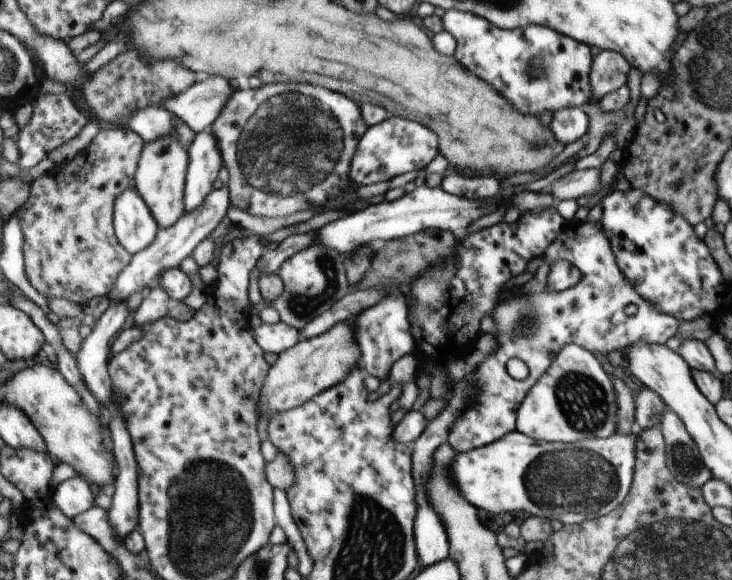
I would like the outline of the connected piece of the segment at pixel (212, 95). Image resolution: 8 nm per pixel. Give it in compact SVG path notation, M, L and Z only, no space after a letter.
M209 76L183 92L165 98L159 108L181 119L195 134L208 131L234 90L221 76Z

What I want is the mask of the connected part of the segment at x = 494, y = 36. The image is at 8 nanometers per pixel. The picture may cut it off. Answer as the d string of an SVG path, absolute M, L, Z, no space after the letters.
M453 9L445 10L440 20L442 30L455 40L452 58L467 70L473 70L477 78L485 78L485 82L511 106L517 106L521 114L537 116L543 110L556 113L561 108L583 108L589 104L592 88L588 75L592 57L585 44L545 26L501 30L475 14Z

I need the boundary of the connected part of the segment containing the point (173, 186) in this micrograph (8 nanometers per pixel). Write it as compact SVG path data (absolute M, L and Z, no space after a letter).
M175 133L173 137L162 137L141 146L140 161L137 162L134 190L151 208L161 228L168 228L184 214L183 182L187 168L187 152L179 146Z

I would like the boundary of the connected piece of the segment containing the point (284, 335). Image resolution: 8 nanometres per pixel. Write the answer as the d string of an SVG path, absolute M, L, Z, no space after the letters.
M281 322L276 324L262 323L253 328L253 342L265 353L279 354L299 341L299 333L295 328Z

